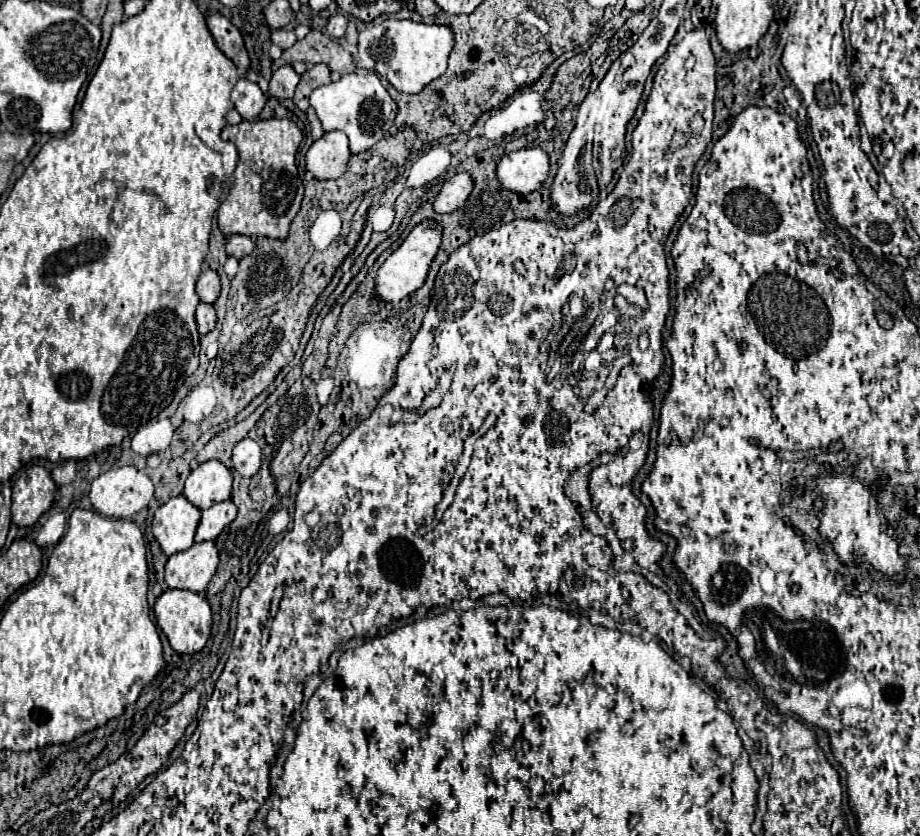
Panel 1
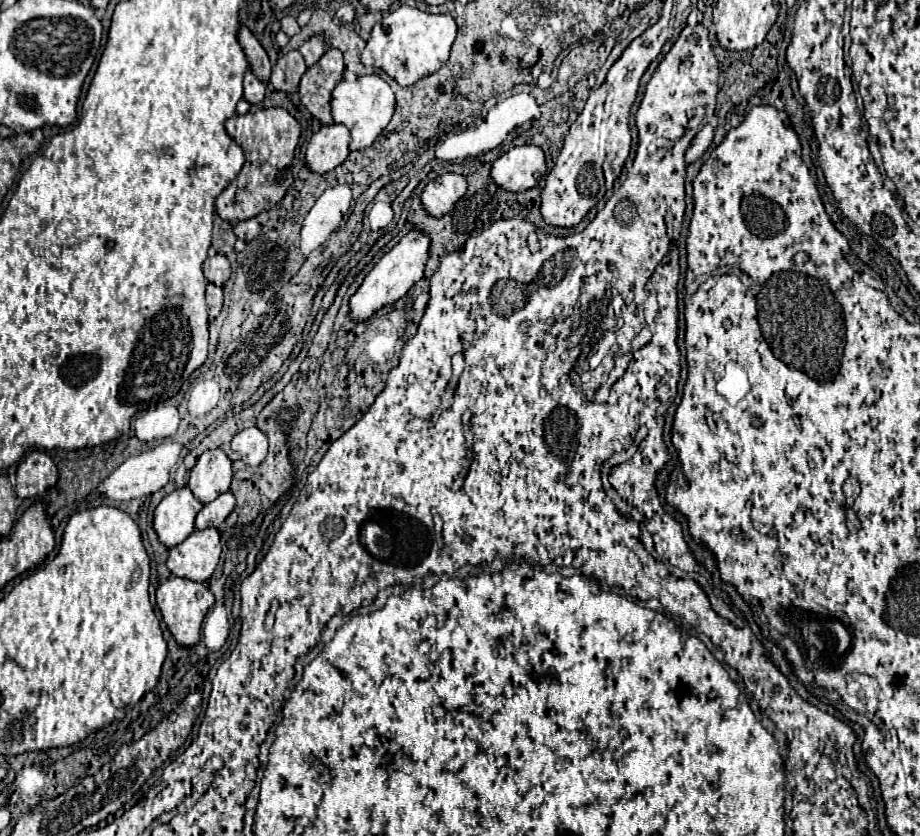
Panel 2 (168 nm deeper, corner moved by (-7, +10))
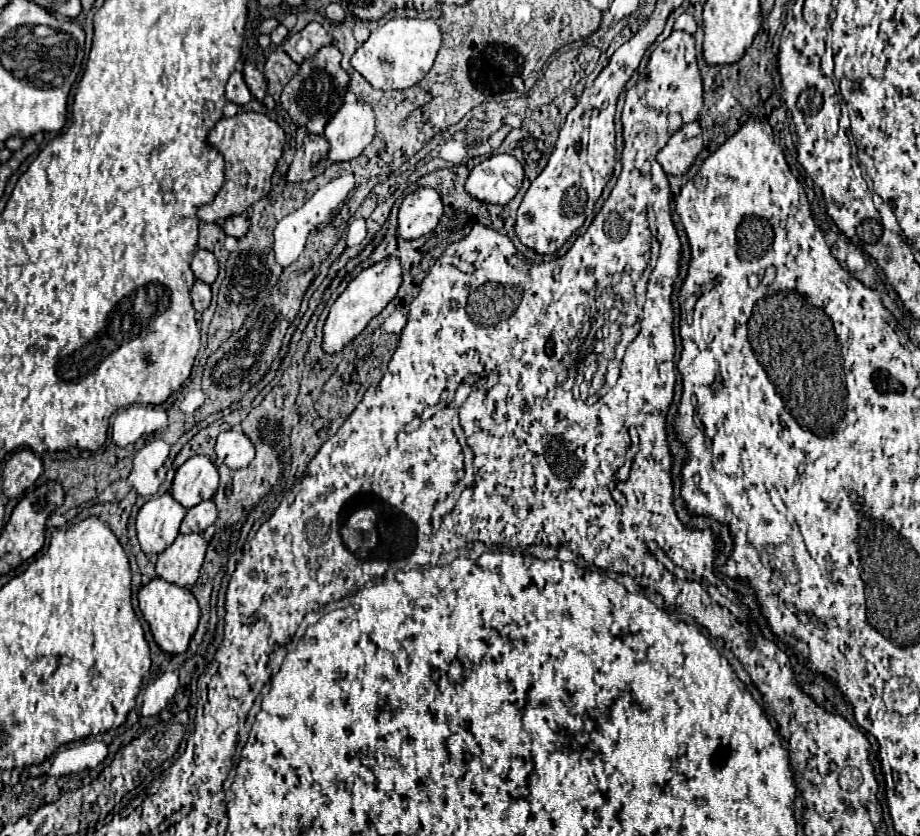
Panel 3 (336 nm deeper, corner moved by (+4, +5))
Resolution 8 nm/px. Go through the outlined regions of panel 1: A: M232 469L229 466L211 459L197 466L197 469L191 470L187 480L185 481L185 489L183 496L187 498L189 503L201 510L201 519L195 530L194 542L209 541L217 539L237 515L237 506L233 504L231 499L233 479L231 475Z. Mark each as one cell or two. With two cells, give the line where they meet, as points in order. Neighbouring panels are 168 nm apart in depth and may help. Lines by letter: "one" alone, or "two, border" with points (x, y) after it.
A: two, border (229, 500), (215, 502), (201, 510)

